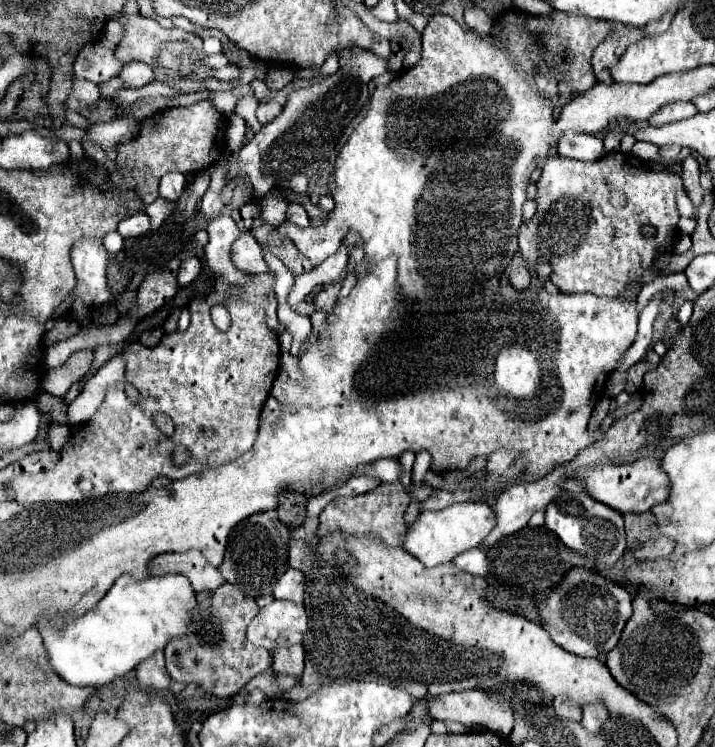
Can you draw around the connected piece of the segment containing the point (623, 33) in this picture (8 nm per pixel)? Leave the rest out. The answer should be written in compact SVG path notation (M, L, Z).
M621 23L615 27L615 32L609 34L593 52L593 72L599 82L611 84L609 66L619 60L619 56L627 50L627 46L646 37L638 28Z

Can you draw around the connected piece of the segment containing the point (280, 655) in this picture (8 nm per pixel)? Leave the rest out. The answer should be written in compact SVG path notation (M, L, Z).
M295 644L291 648L277 648L273 654L273 672L301 676L303 674L303 660L305 660L303 644Z

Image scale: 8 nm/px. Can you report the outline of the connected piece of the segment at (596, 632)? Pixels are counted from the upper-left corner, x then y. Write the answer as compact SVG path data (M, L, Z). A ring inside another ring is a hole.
M573 568L567 572L567 578L539 604L539 614L543 620L543 628L551 634L553 642L565 648L571 654L579 654L585 658L597 658L601 652L609 652L631 616L631 594L595 574L593 570Z

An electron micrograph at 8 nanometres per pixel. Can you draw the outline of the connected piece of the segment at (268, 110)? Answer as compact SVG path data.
M260 103L257 112L256 117L262 125L265 125L269 122L271 122L275 117L280 114L282 111L282 106L276 104L275 106L266 103Z

